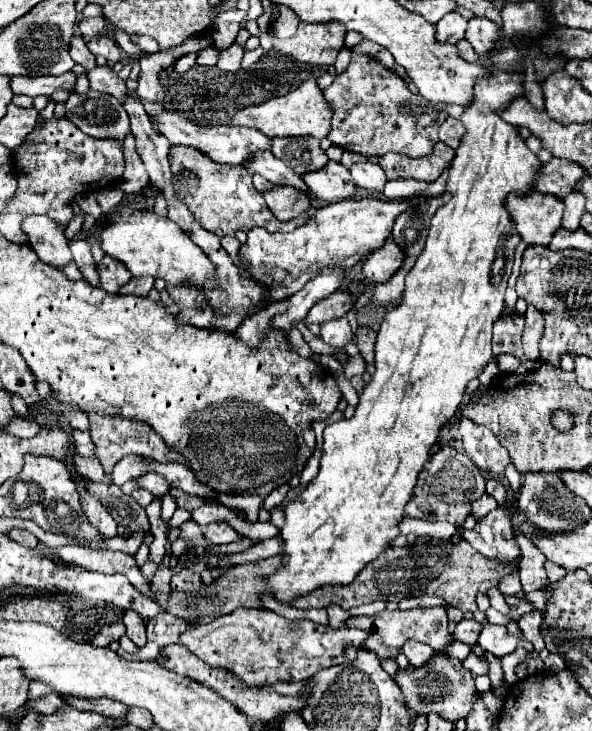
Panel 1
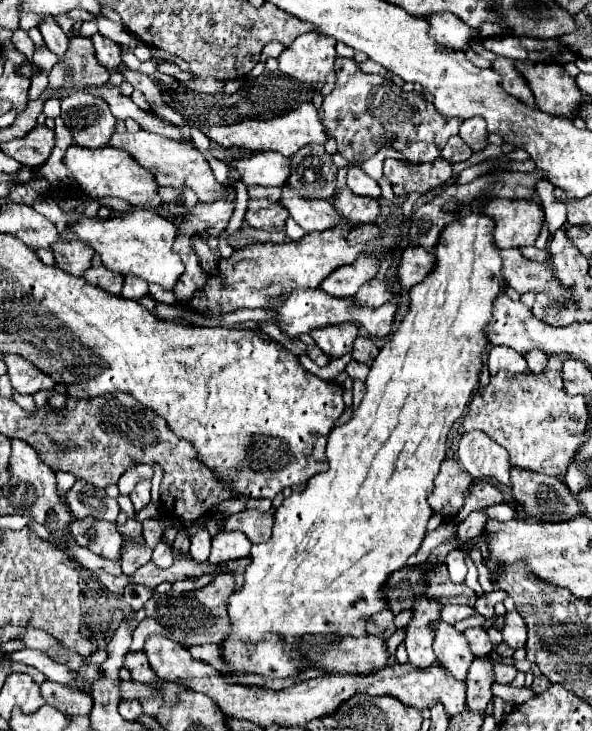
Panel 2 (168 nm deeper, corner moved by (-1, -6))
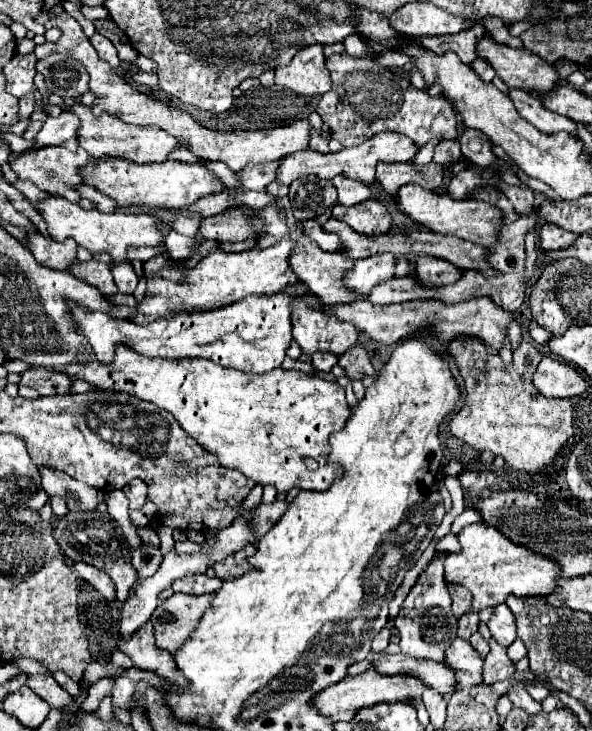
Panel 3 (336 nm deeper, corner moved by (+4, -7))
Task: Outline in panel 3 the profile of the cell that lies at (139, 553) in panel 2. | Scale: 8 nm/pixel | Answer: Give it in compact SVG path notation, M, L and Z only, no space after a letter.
M112 490L112 492L106 494L104 502L106 502L106 506L108 506L108 514L120 524L120 528L122 528L122 532L124 532L128 544L130 544L130 552L136 550L136 548L142 544L142 540L138 538L136 528L132 526L132 522L130 522L130 518L128 518L126 496L124 496L120 490Z

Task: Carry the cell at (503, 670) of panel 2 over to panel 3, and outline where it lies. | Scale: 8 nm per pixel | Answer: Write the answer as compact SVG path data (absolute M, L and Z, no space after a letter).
M514 688L514 692L510 692L508 698L512 700L512 704L514 704L516 708L526 710L528 714L540 714L540 712L542 712L542 704L536 702L536 700L526 692L526 688Z

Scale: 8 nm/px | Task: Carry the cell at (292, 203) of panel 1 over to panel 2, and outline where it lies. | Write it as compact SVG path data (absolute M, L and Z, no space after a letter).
M249 199L249 207L245 213L245 221L251 227L265 231L283 231L289 211L281 203L273 203L267 199Z

